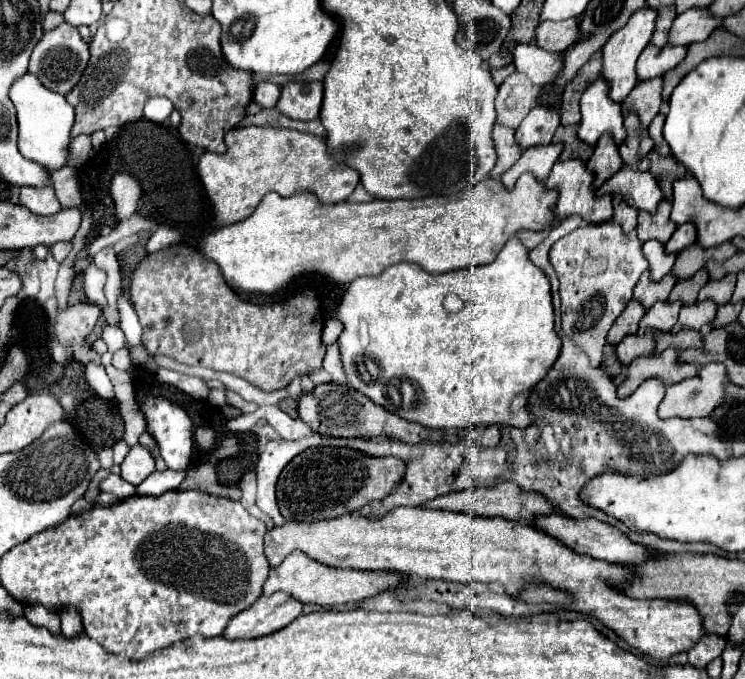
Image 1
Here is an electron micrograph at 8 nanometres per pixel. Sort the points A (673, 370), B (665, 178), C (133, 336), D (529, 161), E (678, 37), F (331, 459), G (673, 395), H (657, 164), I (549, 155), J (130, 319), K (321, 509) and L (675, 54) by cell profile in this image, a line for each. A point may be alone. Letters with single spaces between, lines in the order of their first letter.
A
B H
C J
D I
E
F K
G
L

